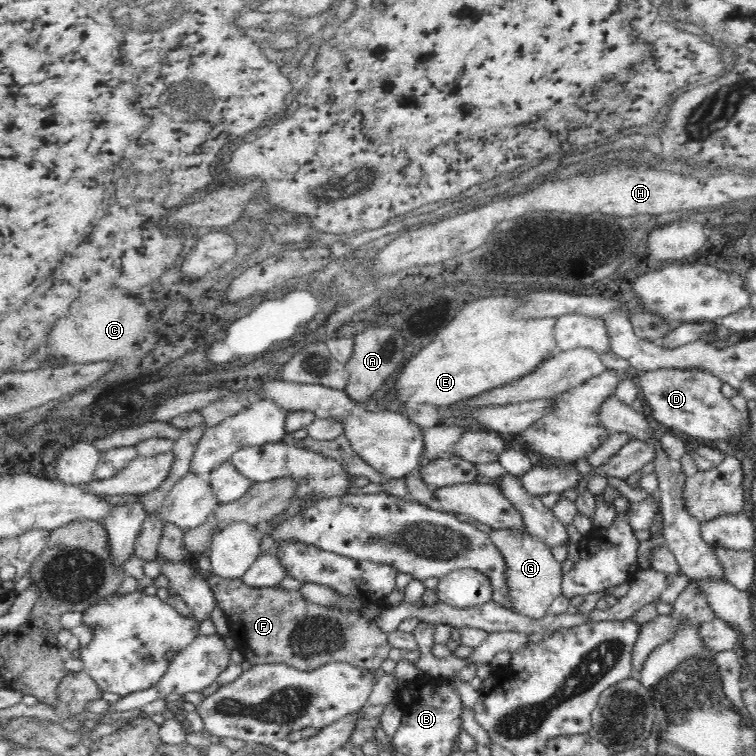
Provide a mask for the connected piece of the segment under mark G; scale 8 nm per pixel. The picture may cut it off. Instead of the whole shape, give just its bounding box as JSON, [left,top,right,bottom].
[489,528,564,619]

